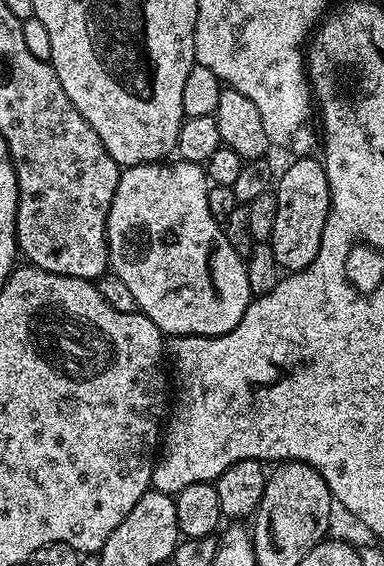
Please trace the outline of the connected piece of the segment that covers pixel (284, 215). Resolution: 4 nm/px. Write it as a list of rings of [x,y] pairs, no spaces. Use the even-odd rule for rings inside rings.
[[[297,156],[293,163],[285,166],[285,172],[275,182],[277,207],[275,208],[275,228],[271,245],[275,252],[275,260],[282,271],[292,272],[307,268],[319,256],[319,248],[323,240],[323,228],[327,224],[329,215],[329,181],[324,165],[317,162],[313,156]]]

